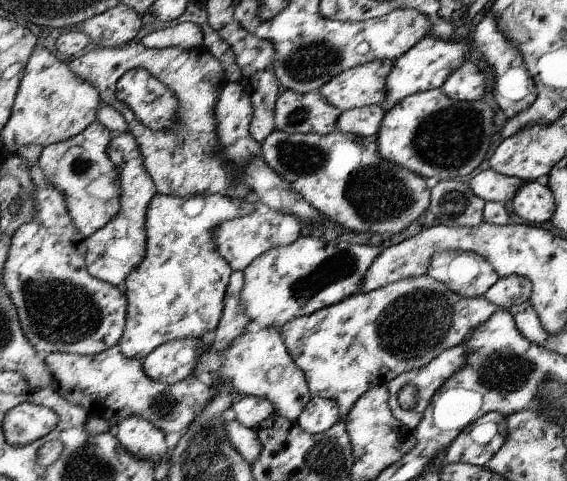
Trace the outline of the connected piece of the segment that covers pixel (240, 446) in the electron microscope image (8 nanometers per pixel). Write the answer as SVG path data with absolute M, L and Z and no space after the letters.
M226 421L224 430L226 430L228 440L232 442L232 446L234 446L249 463L256 462L256 458L260 456L260 452L262 452L264 448L259 431L257 429L246 428L238 421Z

